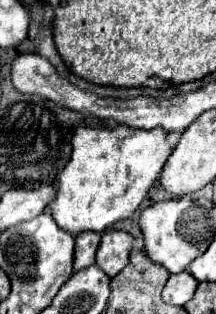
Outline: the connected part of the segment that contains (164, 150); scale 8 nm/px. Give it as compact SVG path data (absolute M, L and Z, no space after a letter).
M122 124L114 128L82 126L72 136L70 162L56 180L58 194L46 212L54 216L60 228L74 236L84 230L104 232L114 222L130 218L158 180L162 166L172 154L166 136L168 132L162 128L140 130Z

